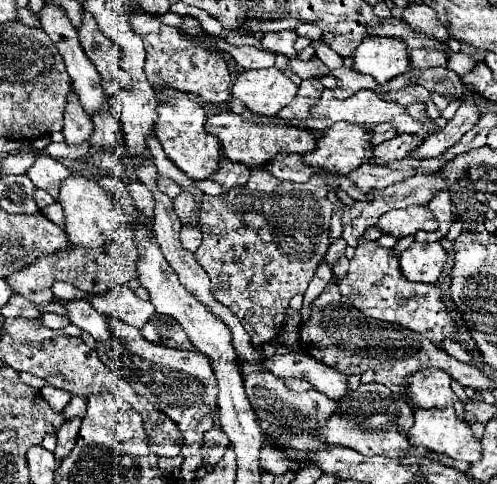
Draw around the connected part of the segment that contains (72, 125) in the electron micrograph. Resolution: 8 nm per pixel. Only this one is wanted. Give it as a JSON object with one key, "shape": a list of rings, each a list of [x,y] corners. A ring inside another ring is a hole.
{"shape":[[[71,90],[67,94],[67,104],[65,104],[65,126],[63,126],[65,142],[67,144],[85,142],[85,140],[89,140],[91,132],[93,132],[91,118],[89,118],[89,114],[85,114],[85,110],[81,110],[77,94],[75,94],[75,90]]]}

